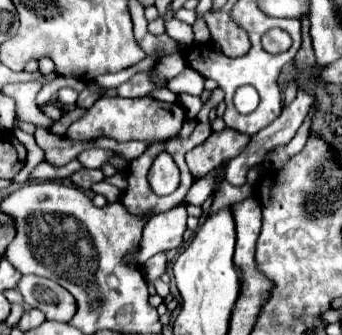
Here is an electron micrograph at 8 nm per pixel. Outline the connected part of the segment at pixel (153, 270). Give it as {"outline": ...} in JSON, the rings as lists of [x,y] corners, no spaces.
{"outline":[[[155,254],[153,258],[149,258],[145,264],[143,264],[143,274],[149,282],[149,292],[155,294],[155,288],[153,288],[153,282],[157,278],[161,278],[161,274],[167,270],[167,256],[165,254]]]}

